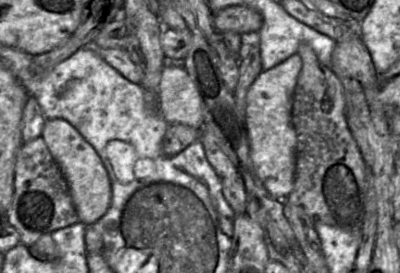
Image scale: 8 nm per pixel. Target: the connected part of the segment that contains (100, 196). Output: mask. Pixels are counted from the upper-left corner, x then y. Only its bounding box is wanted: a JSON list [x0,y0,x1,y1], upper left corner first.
[42,119,112,225]

